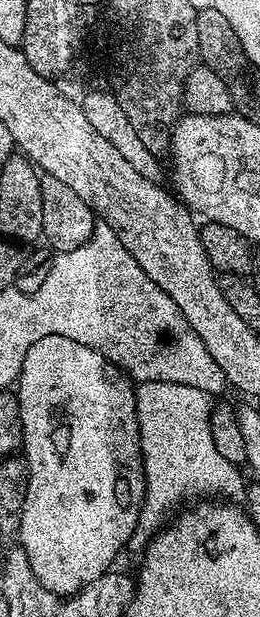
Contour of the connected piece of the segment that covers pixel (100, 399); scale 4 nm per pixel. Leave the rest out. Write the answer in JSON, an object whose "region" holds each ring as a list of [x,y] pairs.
{"region":[[[46,337],[37,339],[23,360],[17,382],[17,396],[21,407],[23,424],[22,456],[27,464],[27,490],[24,492],[23,509],[17,514],[19,520],[18,544],[33,567],[33,575],[50,593],[56,595],[74,595],[93,583],[97,577],[112,568],[111,561],[119,557],[119,545],[126,546],[135,533],[137,514],[143,506],[143,459],[137,455],[137,430],[135,428],[135,385],[129,383],[120,370],[104,361],[100,353],[94,353],[88,345],[73,343],[73,339],[64,337]]]}

